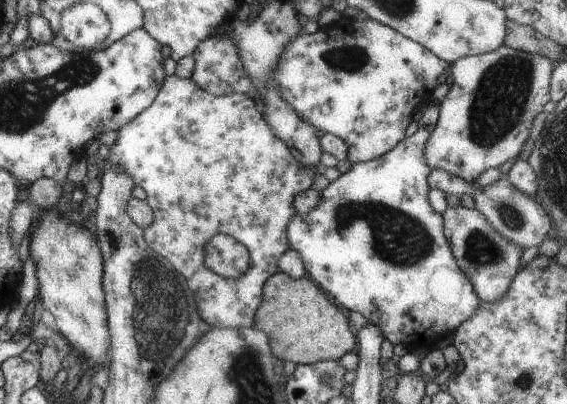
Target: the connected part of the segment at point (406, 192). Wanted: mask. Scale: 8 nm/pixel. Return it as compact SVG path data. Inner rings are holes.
M429 98L428 103L422 106L421 118L417 121L417 129L409 137L403 137L389 149L386 153L380 155L376 159L371 159L365 162L352 163L351 168L343 174L340 174L337 179L331 181L320 190L320 201L316 203L314 209L309 209L307 214L294 214L290 223L286 226L286 239L288 239L288 247L302 257L302 265L307 269L307 276L315 282L328 297L345 312L354 311L360 313L367 323L372 323L382 331L384 340L390 341L392 345L400 343L407 348L429 348L435 346L438 339L443 338L447 334L452 334L453 331L464 323L478 305L478 296L474 293L473 287L470 285L468 278L460 271L456 260L452 255L450 245L443 234L443 220L441 214L434 211L428 203L428 183L427 175L430 173L431 168L424 159L424 142L430 133L432 133L433 125L438 115L439 103L434 99Z

